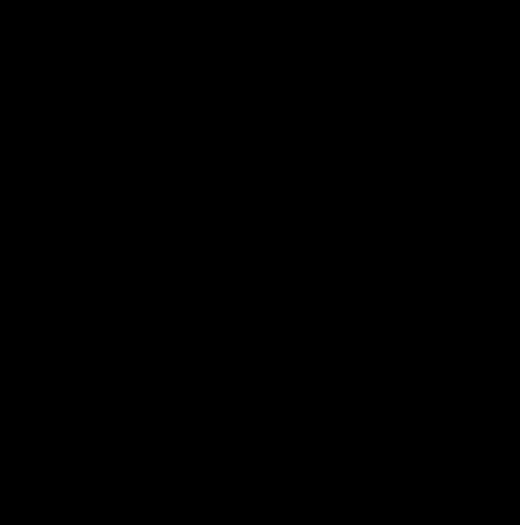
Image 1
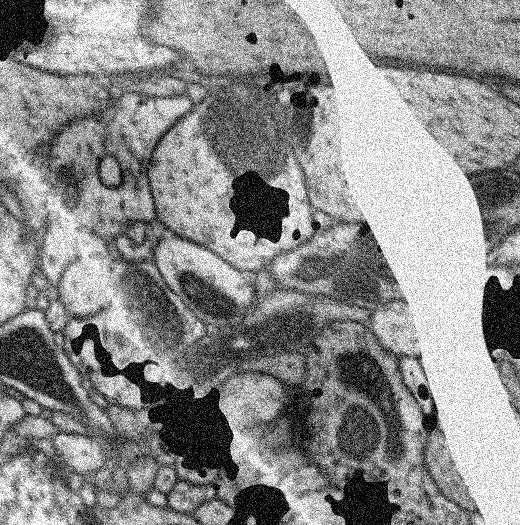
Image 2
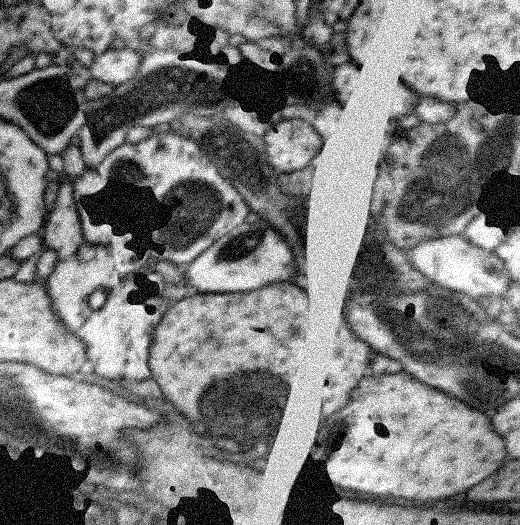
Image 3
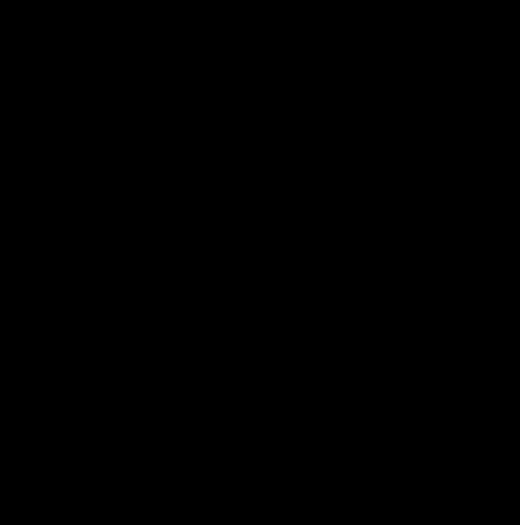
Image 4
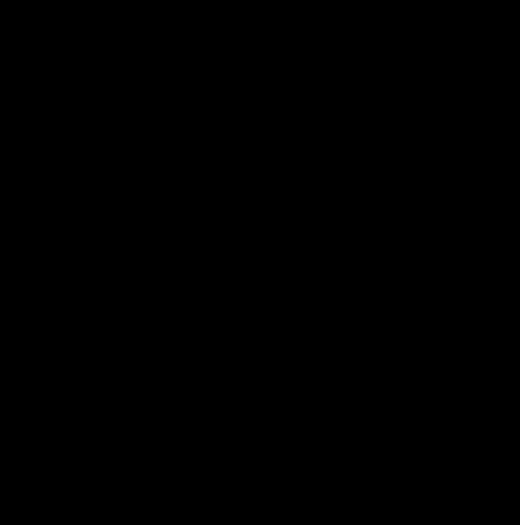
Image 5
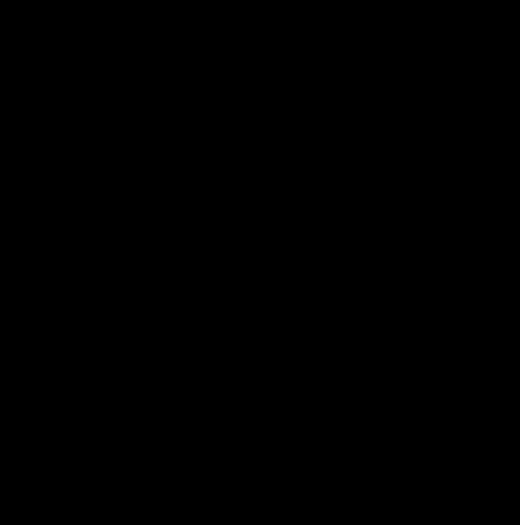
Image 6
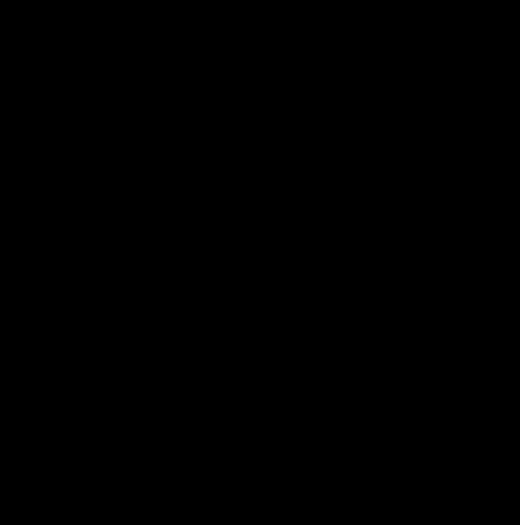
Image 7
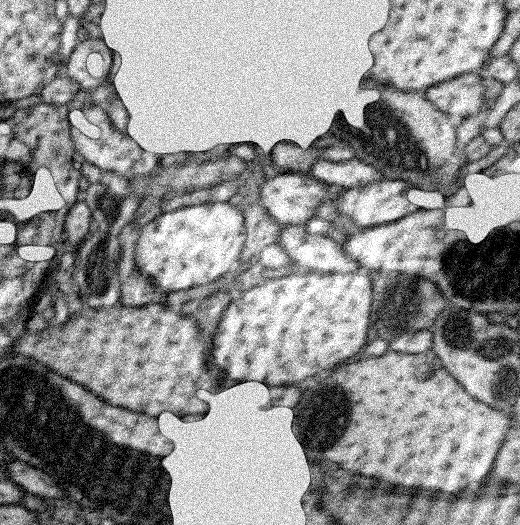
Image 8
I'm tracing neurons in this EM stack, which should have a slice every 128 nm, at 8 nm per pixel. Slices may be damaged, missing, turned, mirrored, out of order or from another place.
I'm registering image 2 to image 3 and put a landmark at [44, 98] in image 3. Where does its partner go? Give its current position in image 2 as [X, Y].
[26, 364]

